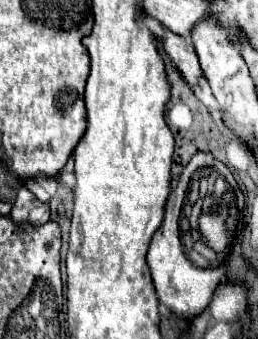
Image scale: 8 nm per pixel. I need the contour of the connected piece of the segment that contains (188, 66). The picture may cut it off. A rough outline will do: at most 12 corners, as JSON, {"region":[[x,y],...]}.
{"region":[[165,29],[163,49],[193,85],[201,67],[195,47]]}

